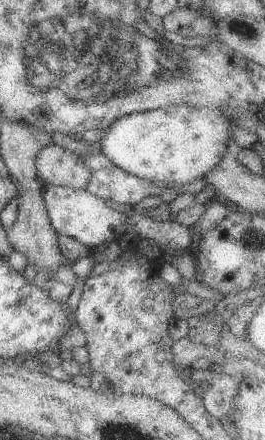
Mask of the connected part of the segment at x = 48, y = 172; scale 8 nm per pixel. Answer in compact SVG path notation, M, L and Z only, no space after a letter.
M55 144L42 147L34 159L36 175L45 185L86 189L90 171L80 156Z

